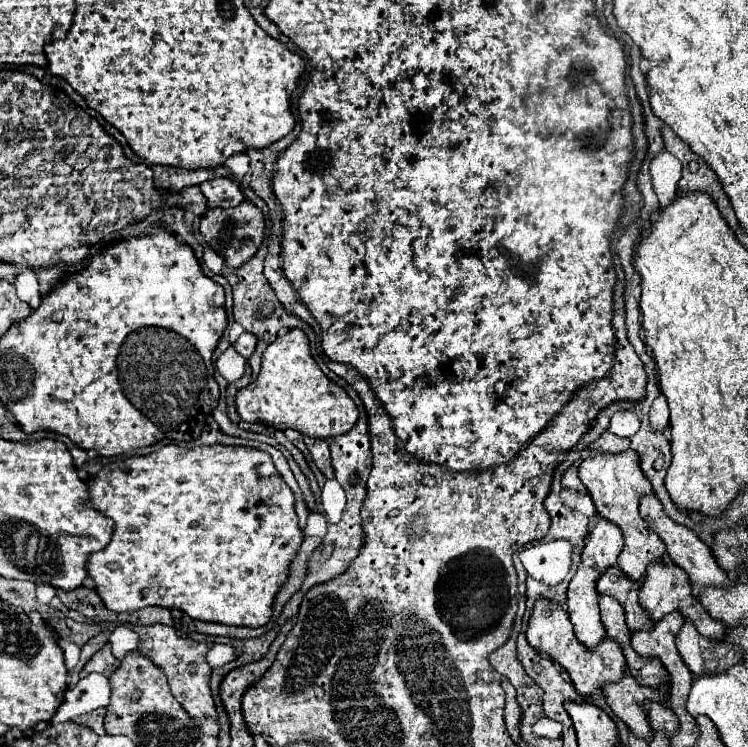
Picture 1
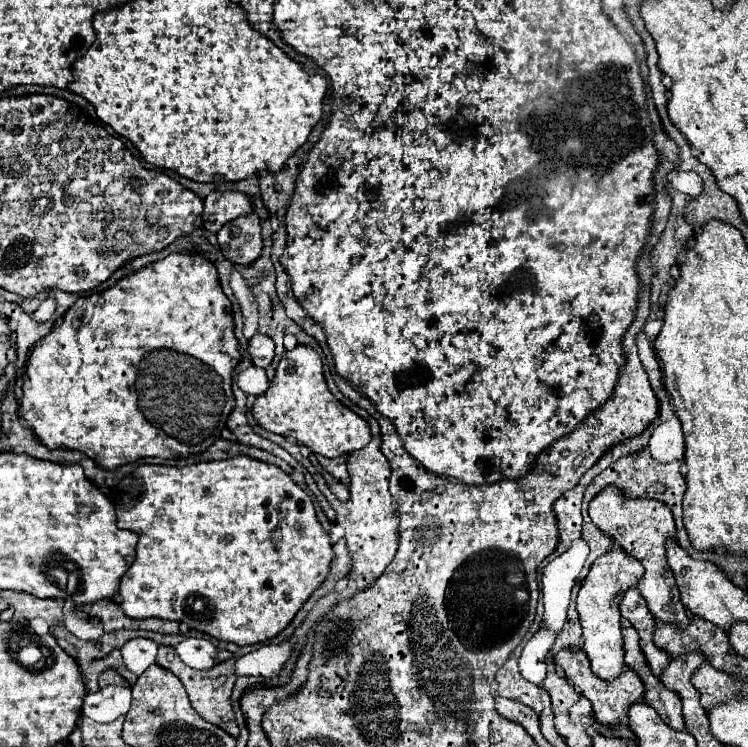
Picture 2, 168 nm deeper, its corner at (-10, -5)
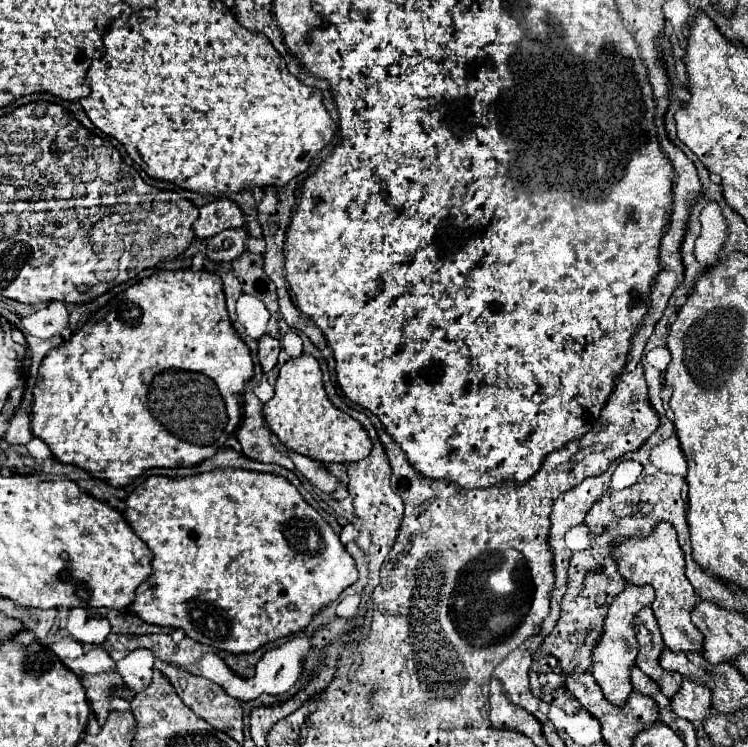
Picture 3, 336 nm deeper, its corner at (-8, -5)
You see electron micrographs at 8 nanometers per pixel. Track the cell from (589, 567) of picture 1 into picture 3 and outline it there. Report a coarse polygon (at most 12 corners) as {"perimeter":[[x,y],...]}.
{"perimeter":[[626,582],[592,650],[592,676],[612,704],[632,692],[638,654],[632,616],[648,584]]}

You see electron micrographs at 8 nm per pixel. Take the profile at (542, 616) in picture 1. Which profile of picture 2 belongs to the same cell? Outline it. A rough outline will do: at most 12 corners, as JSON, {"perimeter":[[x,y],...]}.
{"perimeter":[[584,650],[554,660],[600,724],[620,726],[630,704],[644,700],[638,674],[624,668],[614,682],[590,670]]}

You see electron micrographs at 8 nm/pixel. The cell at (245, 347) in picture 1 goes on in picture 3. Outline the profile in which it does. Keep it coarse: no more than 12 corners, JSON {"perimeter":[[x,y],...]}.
{"perimeter":[[258,338],[258,360],[264,372],[276,366],[280,342]]}

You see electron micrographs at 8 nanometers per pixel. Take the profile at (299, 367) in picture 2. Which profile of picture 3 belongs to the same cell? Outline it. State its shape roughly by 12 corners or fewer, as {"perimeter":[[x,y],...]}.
{"perimeter":[[314,356],[282,364],[264,420],[318,462],[358,462],[372,442],[338,410]]}

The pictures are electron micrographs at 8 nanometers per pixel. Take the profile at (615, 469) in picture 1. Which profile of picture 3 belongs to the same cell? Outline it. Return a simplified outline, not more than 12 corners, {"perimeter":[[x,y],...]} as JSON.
{"perimeter":[[674,526],[616,540],[626,582],[650,584],[666,648],[700,652],[688,616],[696,594],[684,576]]}

